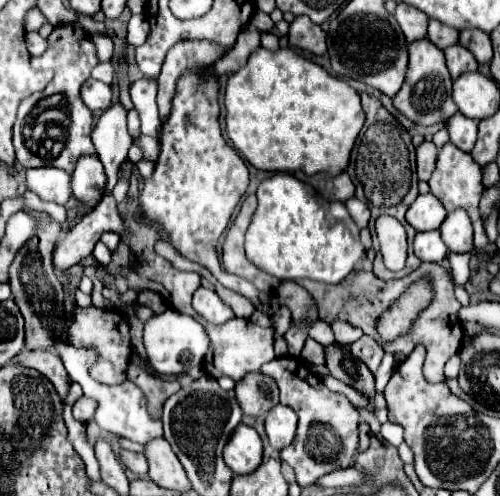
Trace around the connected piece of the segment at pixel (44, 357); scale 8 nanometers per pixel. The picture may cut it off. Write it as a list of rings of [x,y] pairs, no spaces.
[[[23,350],[17,356],[17,362],[21,362],[23,366],[39,370],[43,376],[47,376],[53,382],[59,396],[63,400],[67,398],[71,380],[69,380],[69,374],[67,374],[65,366],[63,366],[63,360],[59,358],[57,352],[27,352],[27,350]]]

